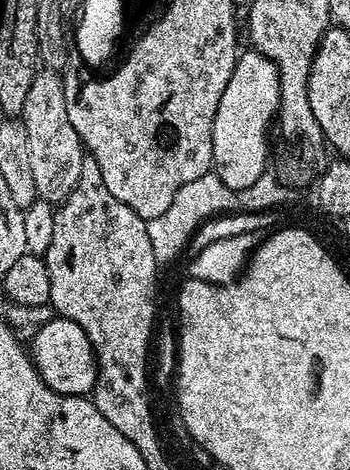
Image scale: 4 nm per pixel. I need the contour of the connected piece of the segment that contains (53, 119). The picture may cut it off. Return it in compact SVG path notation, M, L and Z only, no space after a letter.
M39 69L32 80L32 88L28 88L28 96L24 100L24 108L20 115L20 120L24 124L24 132L28 132L28 149L36 192L41 201L51 204L60 204L70 195L72 188L76 188L80 180L80 168L84 157L84 147L80 136L76 136L76 129L72 128L72 123L68 120L67 93L67 87L59 71Z

